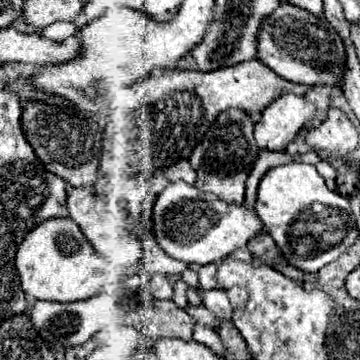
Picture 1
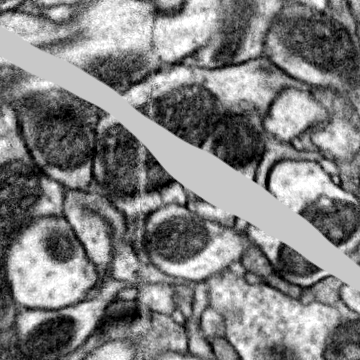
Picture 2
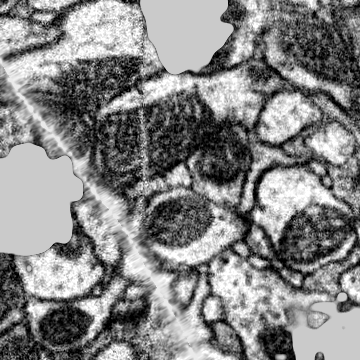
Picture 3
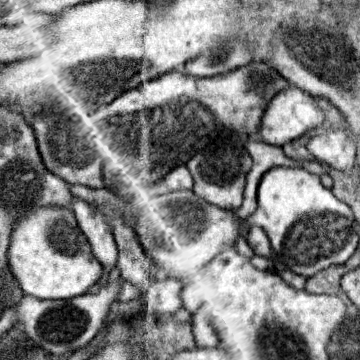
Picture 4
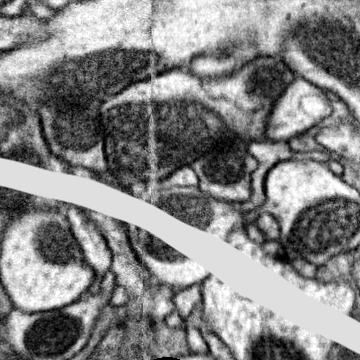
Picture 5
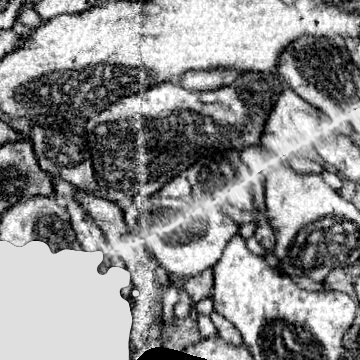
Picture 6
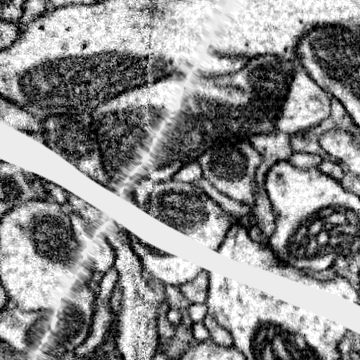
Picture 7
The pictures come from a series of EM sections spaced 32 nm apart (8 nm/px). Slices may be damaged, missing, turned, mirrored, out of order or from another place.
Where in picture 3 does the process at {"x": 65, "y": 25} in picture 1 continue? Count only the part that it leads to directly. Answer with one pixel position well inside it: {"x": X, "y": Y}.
{"x": 47, "y": 19}

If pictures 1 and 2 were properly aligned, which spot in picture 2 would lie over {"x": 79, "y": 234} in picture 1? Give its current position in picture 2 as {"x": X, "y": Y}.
{"x": 73, "y": 237}

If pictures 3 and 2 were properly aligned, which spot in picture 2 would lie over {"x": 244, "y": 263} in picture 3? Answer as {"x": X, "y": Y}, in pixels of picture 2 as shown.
{"x": 241, "y": 280}

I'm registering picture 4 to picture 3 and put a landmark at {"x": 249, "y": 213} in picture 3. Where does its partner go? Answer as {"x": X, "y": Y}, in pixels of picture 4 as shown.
{"x": 250, "y": 215}

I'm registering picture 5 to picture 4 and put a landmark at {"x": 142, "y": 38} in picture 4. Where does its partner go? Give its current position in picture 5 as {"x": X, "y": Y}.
{"x": 149, "y": 30}

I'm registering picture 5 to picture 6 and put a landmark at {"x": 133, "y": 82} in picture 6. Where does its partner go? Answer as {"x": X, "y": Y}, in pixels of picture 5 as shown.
{"x": 144, "y": 67}

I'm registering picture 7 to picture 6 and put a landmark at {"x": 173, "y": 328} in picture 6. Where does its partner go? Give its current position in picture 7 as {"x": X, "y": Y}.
{"x": 166, "y": 334}

